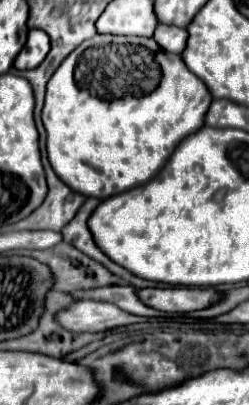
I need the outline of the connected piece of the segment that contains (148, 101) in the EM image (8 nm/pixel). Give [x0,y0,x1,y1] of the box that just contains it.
[41,35,213,199]

